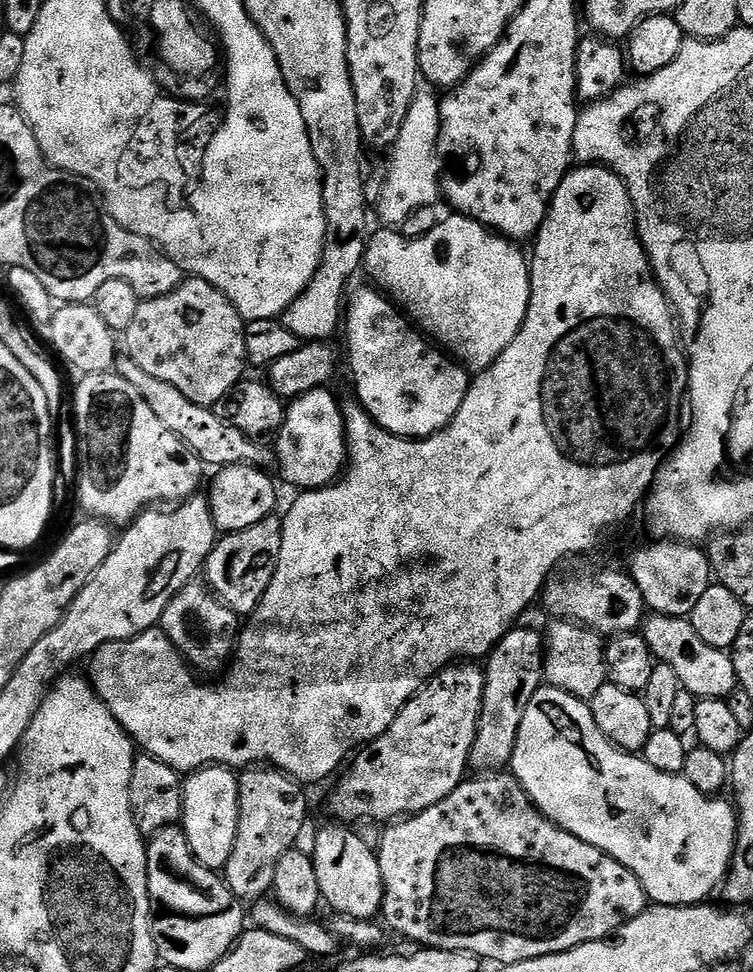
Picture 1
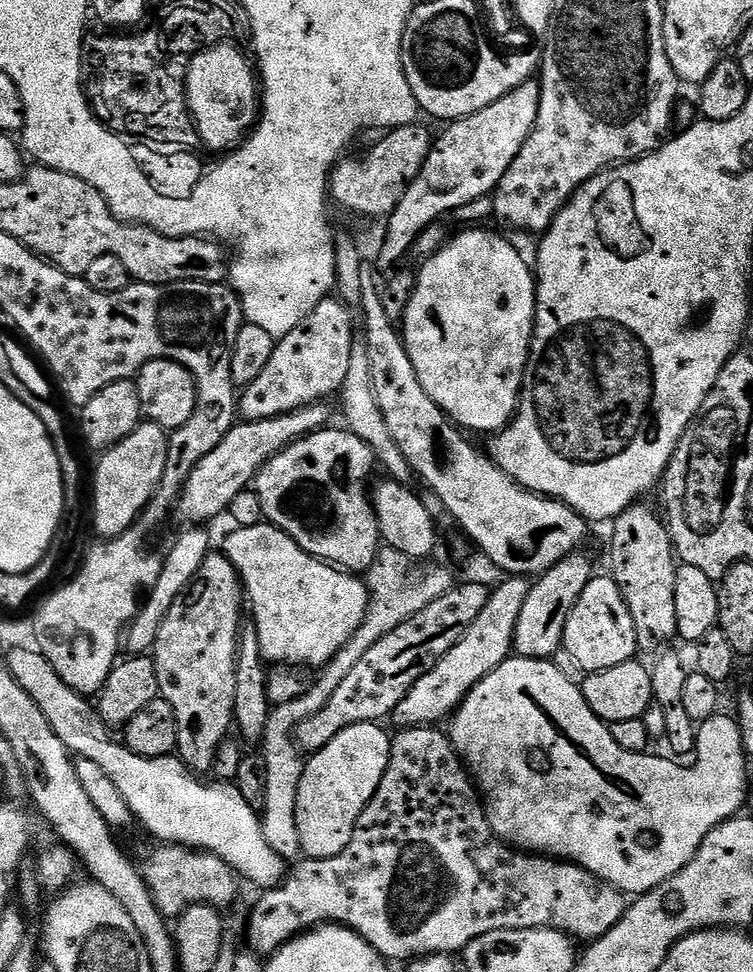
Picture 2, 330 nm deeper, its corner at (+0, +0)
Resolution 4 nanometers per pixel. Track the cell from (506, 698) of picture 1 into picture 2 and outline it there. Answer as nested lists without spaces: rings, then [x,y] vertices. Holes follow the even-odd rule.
[[[584,554],[566,557],[558,566],[554,566],[532,584],[532,590],[526,598],[526,606],[518,616],[514,652],[517,656],[528,656],[532,660],[547,660],[555,657],[563,649],[566,622],[582,598],[582,590],[592,581],[594,569]]]

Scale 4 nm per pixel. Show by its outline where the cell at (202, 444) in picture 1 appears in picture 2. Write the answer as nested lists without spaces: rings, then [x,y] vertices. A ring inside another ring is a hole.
[[[325,426],[277,452],[260,469],[254,488],[264,503],[264,520],[267,523],[276,525],[287,536],[294,538],[311,556],[317,556],[341,570],[364,574],[375,562],[382,547],[381,520],[373,497],[368,497],[368,479],[377,468],[376,453],[366,441],[349,430]]]

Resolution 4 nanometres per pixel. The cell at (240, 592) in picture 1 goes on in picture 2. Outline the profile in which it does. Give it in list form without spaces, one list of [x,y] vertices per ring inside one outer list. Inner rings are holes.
[[[209,554],[198,574],[188,585],[186,595],[177,600],[168,612],[154,645],[154,659],[159,671],[160,696],[176,715],[176,746],[178,756],[196,774],[211,773],[216,767],[216,755],[229,739],[234,728],[236,707],[236,660],[240,655],[240,615],[246,612],[246,591],[231,560],[223,554]]]

